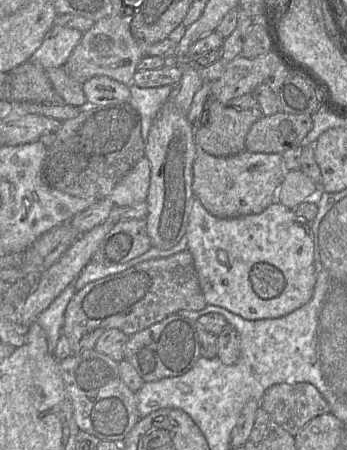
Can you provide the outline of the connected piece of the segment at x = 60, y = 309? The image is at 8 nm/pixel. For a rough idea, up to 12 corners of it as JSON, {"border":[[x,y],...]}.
{"border":[[72,281],[37,318],[53,353],[62,334]]}

